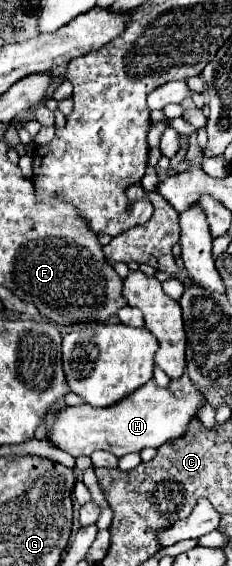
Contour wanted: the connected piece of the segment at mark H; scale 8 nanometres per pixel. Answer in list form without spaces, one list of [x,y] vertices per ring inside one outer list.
[[[187,373],[177,381],[171,381],[169,387],[159,387],[155,381],[149,381],[111,407],[101,409],[87,403],[77,407],[63,407],[57,415],[49,441],[73,457],[91,455],[97,449],[105,449],[117,457],[139,453],[147,447],[157,449],[167,441],[183,437],[187,425],[199,415],[205,403],[205,393],[191,383]]]

